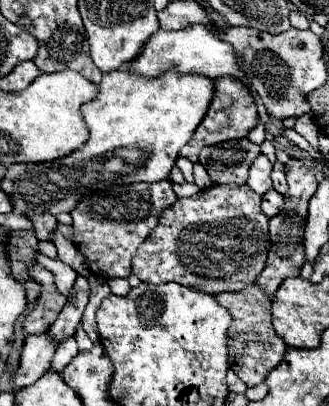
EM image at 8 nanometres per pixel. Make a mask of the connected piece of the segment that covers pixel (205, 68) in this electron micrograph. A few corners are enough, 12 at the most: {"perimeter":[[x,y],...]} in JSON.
{"perimeter":[[208,25],[156,31],[140,57],[124,65],[146,77],[168,69],[210,79],[236,77],[258,115],[273,125],[232,47]]}

